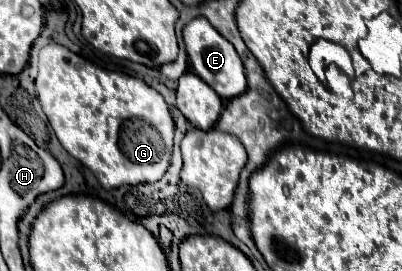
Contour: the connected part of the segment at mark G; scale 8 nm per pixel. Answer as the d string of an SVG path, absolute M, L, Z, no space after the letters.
M48 43L40 49L34 85L62 147L86 165L104 189L152 183L166 173L174 121L162 95L142 79L102 69L58 43Z

